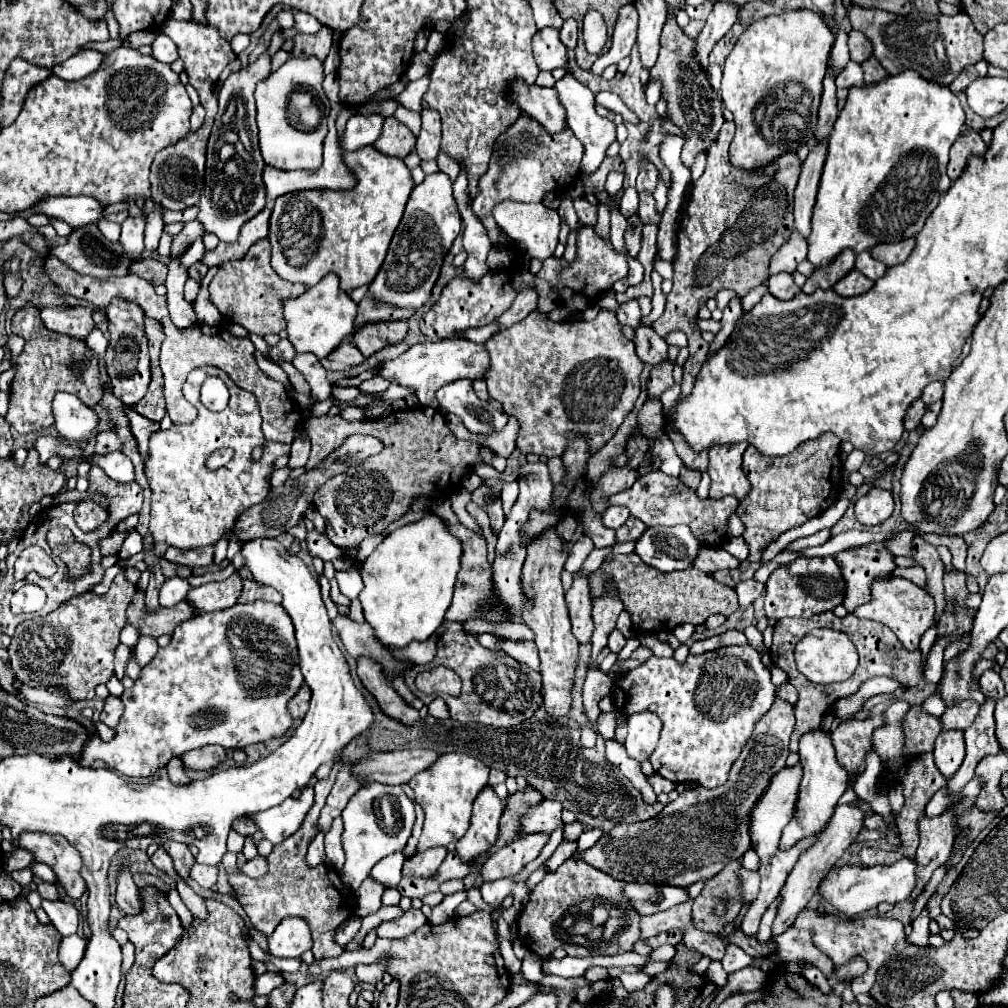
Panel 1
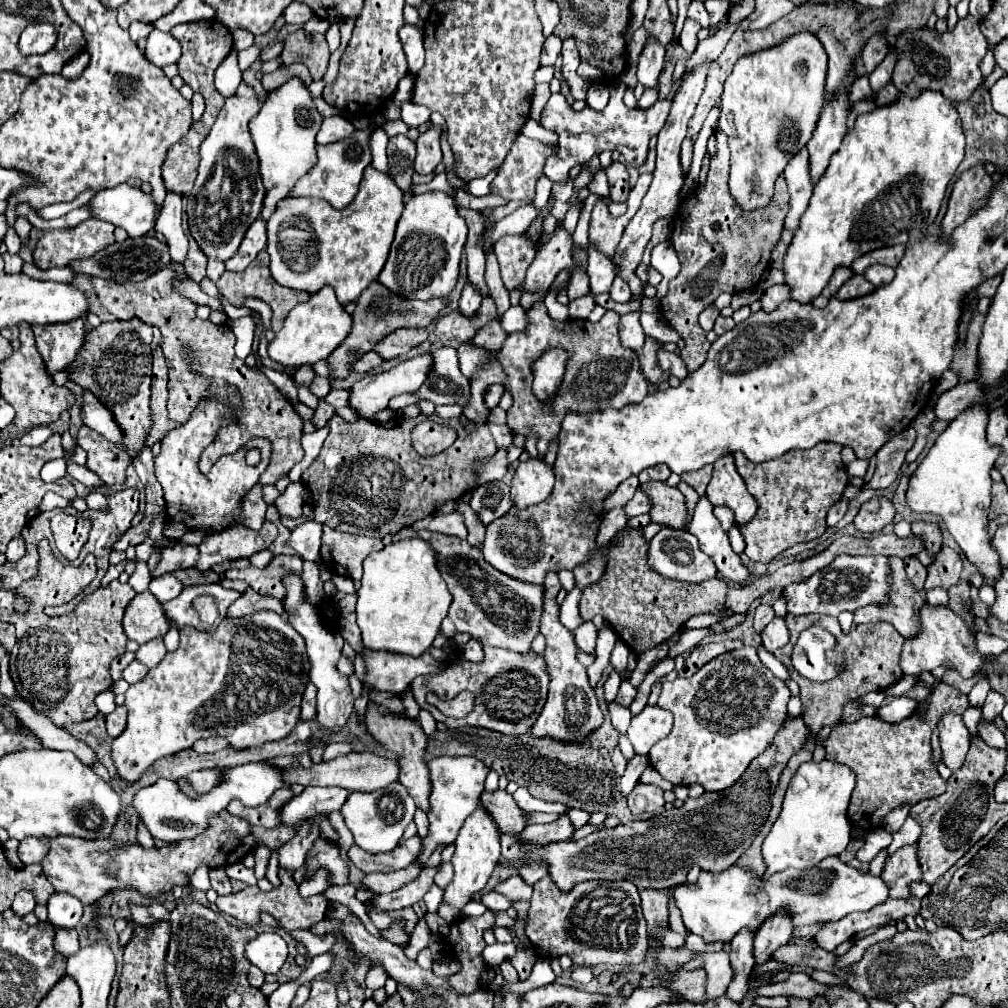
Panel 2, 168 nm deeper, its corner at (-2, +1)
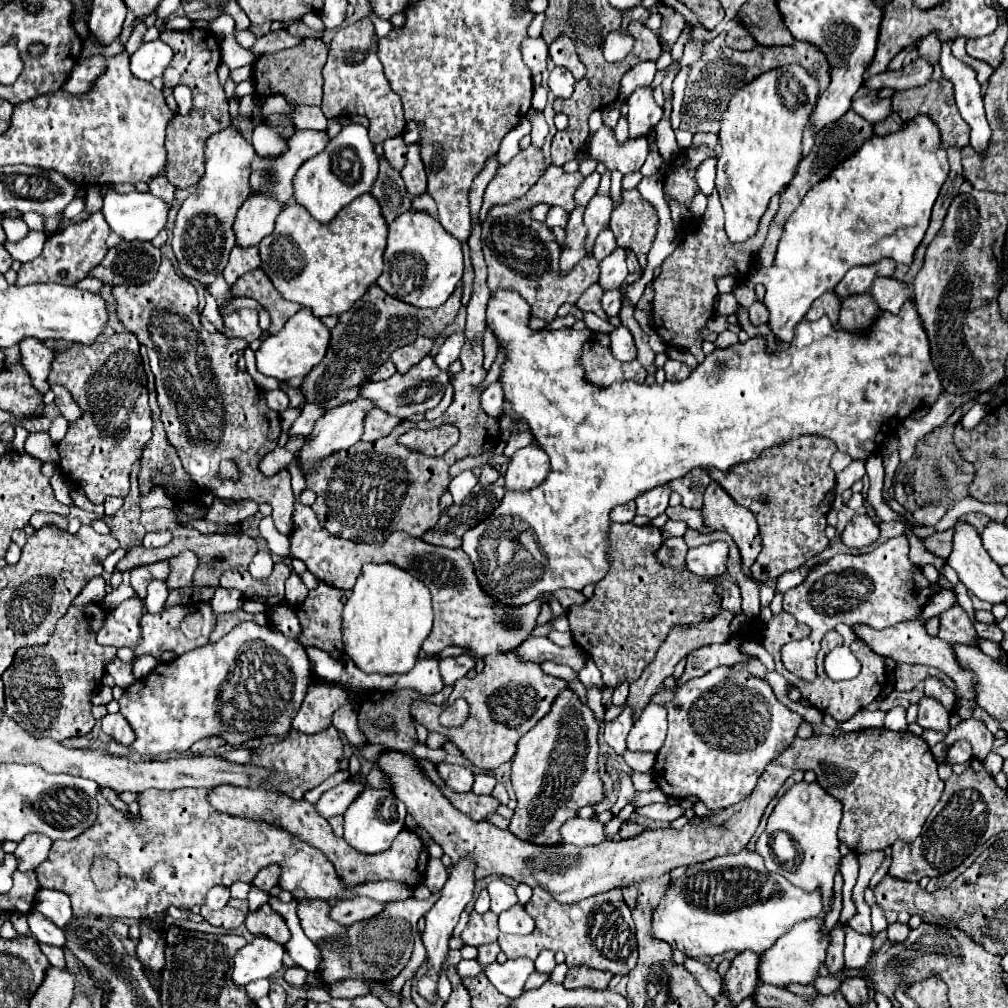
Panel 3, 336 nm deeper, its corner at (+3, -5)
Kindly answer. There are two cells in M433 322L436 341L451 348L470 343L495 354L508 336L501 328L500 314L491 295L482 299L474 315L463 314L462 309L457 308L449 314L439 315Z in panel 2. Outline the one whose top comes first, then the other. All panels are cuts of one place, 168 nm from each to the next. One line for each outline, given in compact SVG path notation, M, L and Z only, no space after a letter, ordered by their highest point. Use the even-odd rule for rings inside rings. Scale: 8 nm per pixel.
M487 295L482 299L478 312L474 315L463 314L462 309L451 310L449 314L439 315L435 321L434 335L442 346L459 348L473 341L480 329L491 322L500 321L500 314L494 298Z
M494 321L485 326L484 329L480 329L480 333L476 334L470 344L484 347L490 353L495 354L496 350L499 350L501 345L503 345L503 341L505 341L507 336L507 332L504 332L503 328L501 328L500 321Z

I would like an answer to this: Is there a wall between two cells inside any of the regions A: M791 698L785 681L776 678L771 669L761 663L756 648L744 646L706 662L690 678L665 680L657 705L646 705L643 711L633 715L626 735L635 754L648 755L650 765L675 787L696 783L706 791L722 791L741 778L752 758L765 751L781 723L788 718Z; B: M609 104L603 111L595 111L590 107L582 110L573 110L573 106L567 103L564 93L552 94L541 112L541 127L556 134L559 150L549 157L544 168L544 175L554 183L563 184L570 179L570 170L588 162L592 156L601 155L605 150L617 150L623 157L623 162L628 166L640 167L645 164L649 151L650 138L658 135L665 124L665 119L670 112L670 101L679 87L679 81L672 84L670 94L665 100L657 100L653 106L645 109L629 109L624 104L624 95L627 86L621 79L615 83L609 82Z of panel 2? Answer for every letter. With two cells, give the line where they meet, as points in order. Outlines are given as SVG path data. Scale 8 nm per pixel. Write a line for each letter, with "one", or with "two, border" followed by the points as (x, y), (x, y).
A: two, border (655, 705), (666, 708), (672, 714), (673, 722), (668, 733), (648, 752), (648, 755)
B: one

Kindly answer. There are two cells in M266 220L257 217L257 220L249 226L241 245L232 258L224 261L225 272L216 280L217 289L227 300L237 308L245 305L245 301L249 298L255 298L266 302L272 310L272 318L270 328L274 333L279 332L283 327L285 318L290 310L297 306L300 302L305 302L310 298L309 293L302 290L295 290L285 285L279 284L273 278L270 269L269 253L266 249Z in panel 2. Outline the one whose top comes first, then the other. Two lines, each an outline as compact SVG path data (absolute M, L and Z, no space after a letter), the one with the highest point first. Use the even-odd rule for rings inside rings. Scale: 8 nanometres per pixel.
M257 217L257 220L249 226L241 245L232 258L224 261L227 270L233 272L241 272L251 264L252 260L262 249L266 249L266 220Z
M262 249L261 252L257 254L257 257L252 260L251 264L241 272L233 272L225 269L225 272L223 272L220 278L216 280L216 285L217 289L221 293L221 297L224 296L227 298L234 307L243 307L245 301L249 300L249 298L255 298L262 300L262 302L266 302L272 310L270 328L274 333L281 330L287 314L289 314L290 310L294 308L294 306L297 306L300 302L305 302L310 298L309 293L281 285L275 280L275 278L273 278L267 249Z

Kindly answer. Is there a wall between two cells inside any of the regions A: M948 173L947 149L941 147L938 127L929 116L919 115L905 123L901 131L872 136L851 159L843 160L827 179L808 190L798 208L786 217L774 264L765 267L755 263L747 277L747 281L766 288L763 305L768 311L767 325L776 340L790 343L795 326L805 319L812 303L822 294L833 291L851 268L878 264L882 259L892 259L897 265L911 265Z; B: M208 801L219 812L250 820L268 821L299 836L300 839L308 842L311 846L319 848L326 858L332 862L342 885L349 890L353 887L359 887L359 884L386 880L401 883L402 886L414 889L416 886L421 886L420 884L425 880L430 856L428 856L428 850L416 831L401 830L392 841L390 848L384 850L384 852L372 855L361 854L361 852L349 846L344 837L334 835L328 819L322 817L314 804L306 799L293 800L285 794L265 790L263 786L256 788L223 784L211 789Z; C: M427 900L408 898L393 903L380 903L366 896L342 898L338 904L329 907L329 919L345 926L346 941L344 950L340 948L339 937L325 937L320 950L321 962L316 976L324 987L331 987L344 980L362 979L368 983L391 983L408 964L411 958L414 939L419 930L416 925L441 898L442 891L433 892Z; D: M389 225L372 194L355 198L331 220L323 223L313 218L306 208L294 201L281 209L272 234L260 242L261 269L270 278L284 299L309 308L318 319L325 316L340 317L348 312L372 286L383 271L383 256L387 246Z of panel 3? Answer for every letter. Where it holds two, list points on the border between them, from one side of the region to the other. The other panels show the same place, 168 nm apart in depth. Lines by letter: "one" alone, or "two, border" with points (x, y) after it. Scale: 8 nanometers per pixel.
A: one
B: one
C: two, border (387, 903), (379, 912), (367, 918), (357, 920), (345, 927)
D: one

